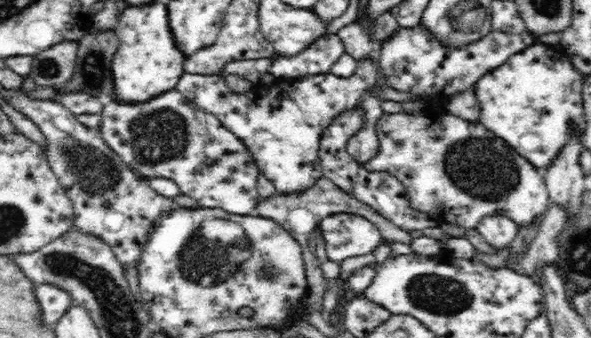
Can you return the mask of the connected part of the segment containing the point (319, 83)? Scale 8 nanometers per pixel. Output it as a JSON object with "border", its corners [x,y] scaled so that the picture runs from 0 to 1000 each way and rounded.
{"border":[[[628,175],[607,180],[601,216],[591,228],[570,228],[558,210],[513,234],[499,251],[496,293],[475,293],[472,281],[431,287],[430,269],[398,275],[374,219],[310,216],[298,260],[327,311],[359,334],[376,358],[376,373],[396,393],[418,435],[438,509],[465,550],[475,580],[513,574],[547,527],[541,476],[547,382],[567,343],[604,311],[619,263],[636,251],[640,198]]]}

